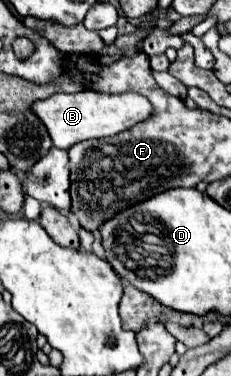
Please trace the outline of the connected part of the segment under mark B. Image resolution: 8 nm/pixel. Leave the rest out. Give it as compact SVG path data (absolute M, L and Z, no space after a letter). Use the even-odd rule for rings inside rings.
M85 89L79 93L53 93L51 97L39 99L31 105L33 115L41 119L53 145L59 149L69 149L71 145L85 139L97 139L97 137L109 137L109 135L121 133L129 129L131 125L149 117L151 109L153 109L151 103L139 93L107 95L107 93L97 93L91 89Z

